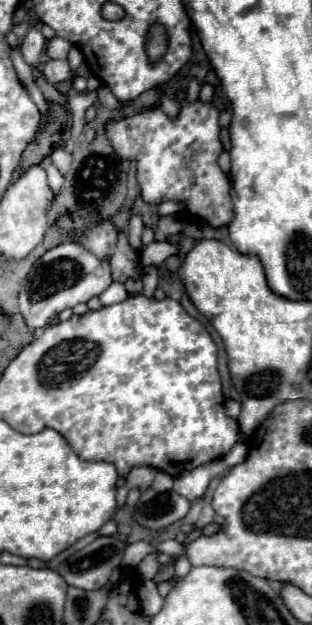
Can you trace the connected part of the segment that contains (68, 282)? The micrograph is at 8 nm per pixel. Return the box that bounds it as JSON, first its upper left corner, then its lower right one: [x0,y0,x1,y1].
[20,242,112,330]

